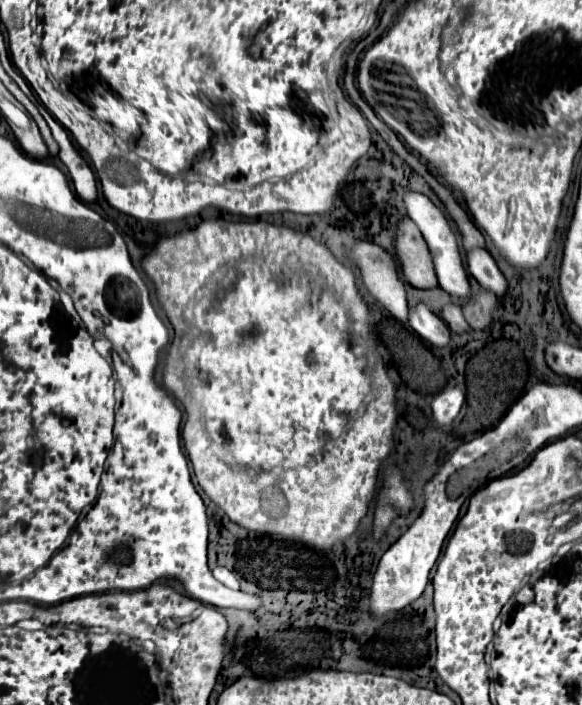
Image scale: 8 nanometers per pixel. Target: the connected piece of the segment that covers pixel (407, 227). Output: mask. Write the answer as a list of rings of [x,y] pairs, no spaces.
[[[405,219],[395,235],[395,247],[401,259],[405,279],[417,289],[439,287],[429,247],[411,219]]]

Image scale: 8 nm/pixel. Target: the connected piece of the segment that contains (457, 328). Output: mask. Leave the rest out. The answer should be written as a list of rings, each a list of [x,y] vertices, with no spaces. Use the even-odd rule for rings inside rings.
[[[447,305],[447,307],[443,307],[443,319],[447,321],[447,325],[451,327],[453,333],[469,333],[471,331],[471,327],[467,325],[467,321],[465,321],[459,305]]]

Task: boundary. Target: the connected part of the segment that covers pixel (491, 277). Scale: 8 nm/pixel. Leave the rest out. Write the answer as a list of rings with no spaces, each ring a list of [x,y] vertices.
[[[473,249],[467,253],[467,269],[479,281],[481,287],[491,289],[497,297],[507,293],[507,279],[499,271],[495,259],[487,249]]]

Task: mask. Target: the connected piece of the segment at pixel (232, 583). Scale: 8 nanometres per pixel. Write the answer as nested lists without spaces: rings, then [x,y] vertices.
[[[215,567],[215,569],[213,569],[213,577],[215,577],[219,583],[223,583],[225,587],[229,587],[229,589],[239,589],[237,577],[235,577],[229,569],[225,569],[225,567]]]

